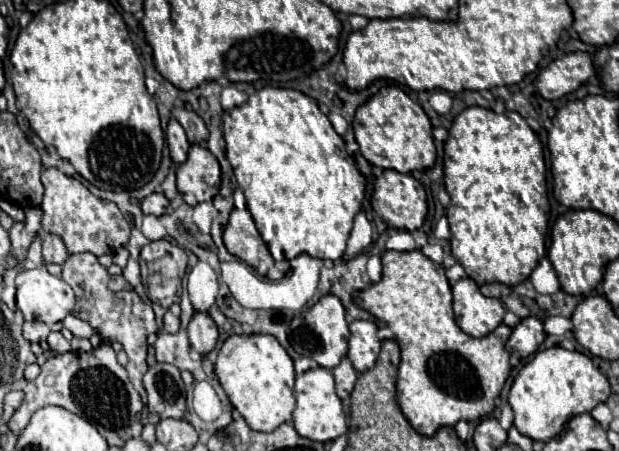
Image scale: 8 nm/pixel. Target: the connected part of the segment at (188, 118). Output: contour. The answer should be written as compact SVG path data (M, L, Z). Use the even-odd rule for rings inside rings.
M172 108L172 116L182 124L182 128L186 130L186 136L190 140L190 144L204 144L208 140L208 128L204 124L204 120L194 112L194 110L186 110L186 108Z

